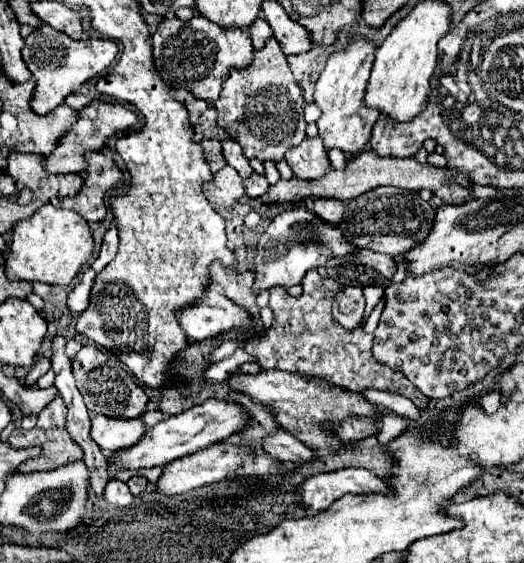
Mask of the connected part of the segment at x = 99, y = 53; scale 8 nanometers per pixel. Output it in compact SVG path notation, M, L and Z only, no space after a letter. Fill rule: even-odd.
M48 24L34 30L24 40L24 48L22 48L22 58L36 80L36 92L34 92L34 102L32 102L34 112L38 112L40 116L48 116L56 106L62 104L62 100L76 86L82 86L86 80L106 70L116 58L116 54L118 54L118 46L114 40L108 40L108 38L72 40L70 36L66 36L64 32Z

